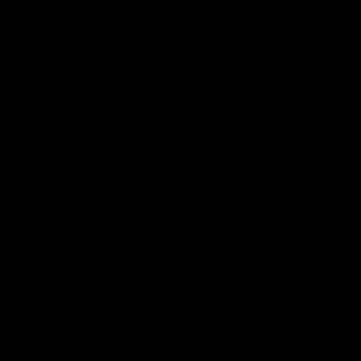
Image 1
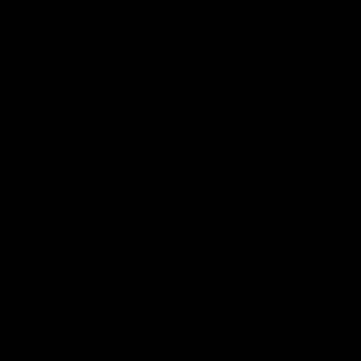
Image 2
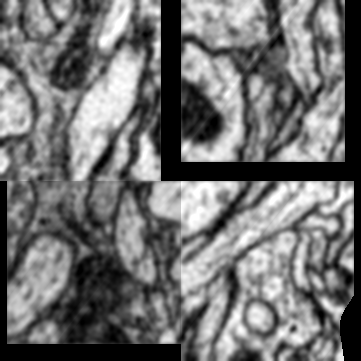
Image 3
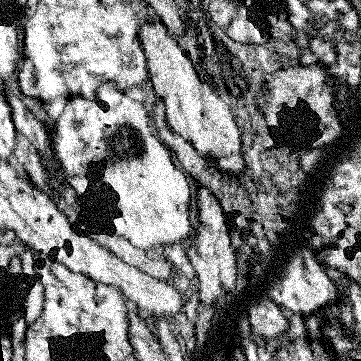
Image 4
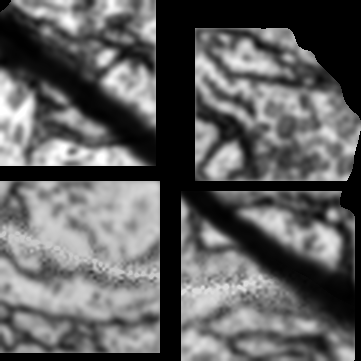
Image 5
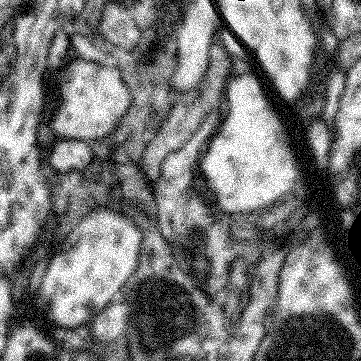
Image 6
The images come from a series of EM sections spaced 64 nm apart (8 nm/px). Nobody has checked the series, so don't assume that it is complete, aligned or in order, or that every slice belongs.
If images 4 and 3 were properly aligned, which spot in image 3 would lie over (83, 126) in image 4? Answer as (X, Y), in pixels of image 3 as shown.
(222, 88)

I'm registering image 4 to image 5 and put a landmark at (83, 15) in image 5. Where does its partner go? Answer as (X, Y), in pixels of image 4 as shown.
(311, 12)

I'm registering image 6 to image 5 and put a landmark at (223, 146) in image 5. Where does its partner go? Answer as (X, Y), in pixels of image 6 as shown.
(54, 144)

